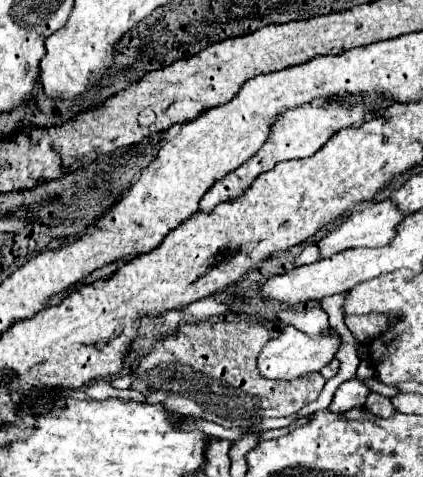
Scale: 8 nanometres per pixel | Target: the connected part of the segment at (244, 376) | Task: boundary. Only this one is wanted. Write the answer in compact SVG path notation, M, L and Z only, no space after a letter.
M194 322L158 340L148 356L132 372L132 390L138 390L148 404L164 404L176 416L198 416L224 428L242 428L262 416L292 416L308 402L314 402L326 378L308 374L296 380L268 380L260 376L256 358L270 340L264 324L250 322Z

